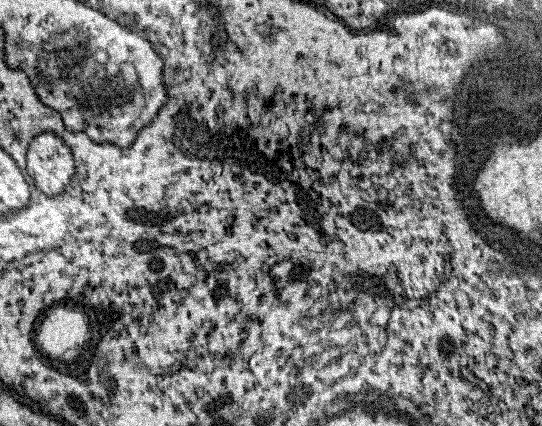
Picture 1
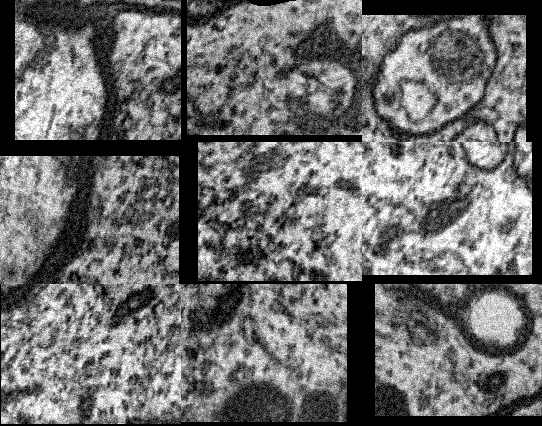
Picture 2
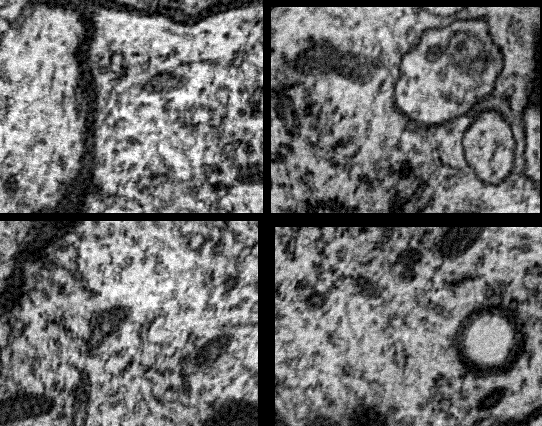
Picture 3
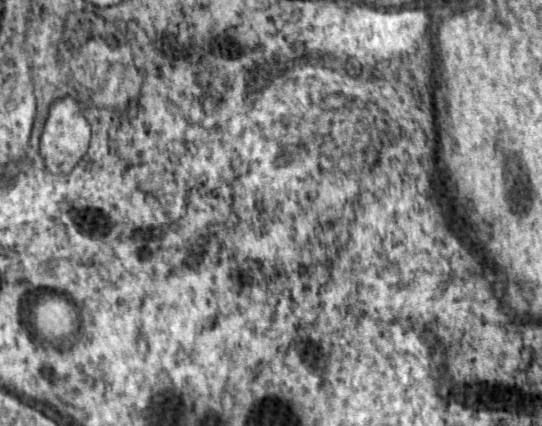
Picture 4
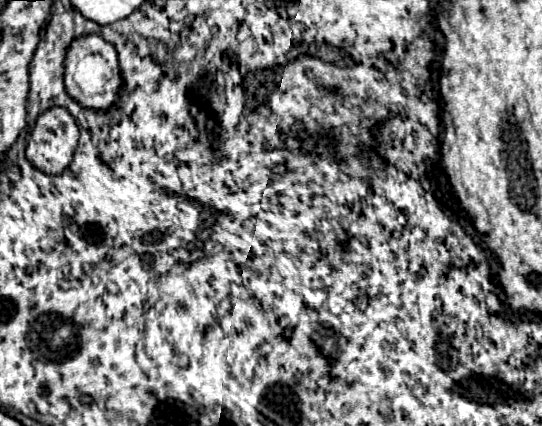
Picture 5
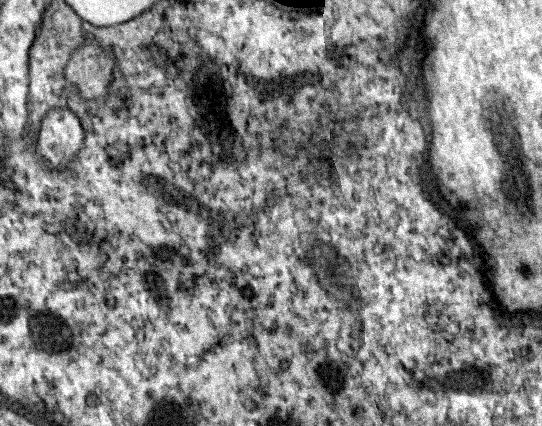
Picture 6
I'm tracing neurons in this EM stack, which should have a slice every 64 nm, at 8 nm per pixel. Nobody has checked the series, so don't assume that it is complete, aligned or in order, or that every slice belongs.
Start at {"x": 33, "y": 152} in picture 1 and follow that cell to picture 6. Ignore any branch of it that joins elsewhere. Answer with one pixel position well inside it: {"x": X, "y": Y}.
{"x": 61, "y": 136}

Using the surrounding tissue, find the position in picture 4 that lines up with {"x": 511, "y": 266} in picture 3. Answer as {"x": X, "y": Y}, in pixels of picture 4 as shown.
{"x": 33, "y": 249}

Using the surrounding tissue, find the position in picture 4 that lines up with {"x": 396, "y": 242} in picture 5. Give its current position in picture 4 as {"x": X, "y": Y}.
{"x": 387, "y": 255}

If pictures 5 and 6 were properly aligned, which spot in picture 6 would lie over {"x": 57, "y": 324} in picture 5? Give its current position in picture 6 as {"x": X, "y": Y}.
{"x": 58, "y": 324}

